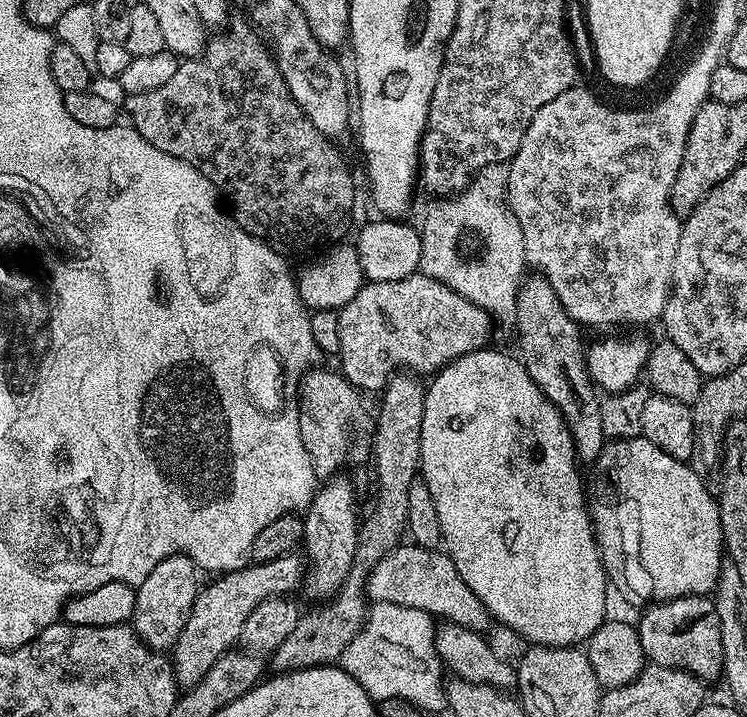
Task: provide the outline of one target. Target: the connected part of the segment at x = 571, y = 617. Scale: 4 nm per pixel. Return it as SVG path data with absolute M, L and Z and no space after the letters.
M485 346L476 352L466 354L457 360L451 360L445 368L431 377L424 397L426 410L422 418L422 446L420 447L419 475L434 498L434 507L438 510L438 523L442 525L442 548L452 559L462 582L478 594L486 606L493 621L501 620L508 628L513 628L520 636L525 636L532 646L546 648L571 648L583 645L604 624L606 614L606 594L610 587L604 563L600 560L600 547L596 545L596 534L592 527L590 504L586 499L586 488L580 485L580 472L576 459L576 447L570 438L570 430L562 414L538 390L530 378L523 363L515 355L507 356L504 352L495 352L492 346Z

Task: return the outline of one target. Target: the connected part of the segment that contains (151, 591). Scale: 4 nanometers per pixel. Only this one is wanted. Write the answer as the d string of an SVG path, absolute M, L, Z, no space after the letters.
M177 554L160 560L158 566L154 566L154 570L150 570L150 574L139 581L135 589L136 601L130 626L140 635L140 640L146 647L157 650L171 650L176 647L196 601L196 575L198 569L191 558Z

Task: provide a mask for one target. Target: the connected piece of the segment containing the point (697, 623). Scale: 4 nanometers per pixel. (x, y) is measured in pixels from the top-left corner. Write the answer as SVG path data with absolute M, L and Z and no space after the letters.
M683 596L653 603L643 609L638 631L644 655L651 663L689 672L705 682L721 679L722 630L715 603L708 596Z

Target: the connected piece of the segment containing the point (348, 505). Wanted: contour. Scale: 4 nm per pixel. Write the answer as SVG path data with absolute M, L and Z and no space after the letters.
M337 474L331 478L325 479L323 483L319 485L316 489L316 497L313 498L312 503L308 505L306 511L302 516L304 522L304 538L302 541L303 551L308 551L308 556L306 555L306 571L304 574L304 579L302 581L302 592L312 599L312 602L323 602L333 596L337 590L344 584L344 579L350 574L350 566L354 562L354 554L356 553L356 538L358 535L358 515L356 516L356 492L352 489L352 484L350 481L344 477L344 474Z

